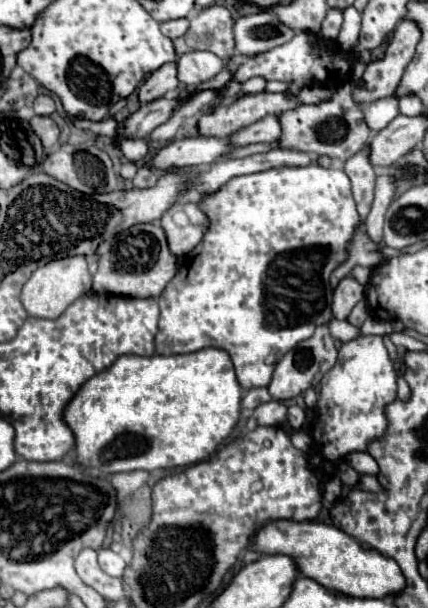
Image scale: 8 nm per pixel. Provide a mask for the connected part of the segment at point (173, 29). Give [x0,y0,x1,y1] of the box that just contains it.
[161,19,189,39]

